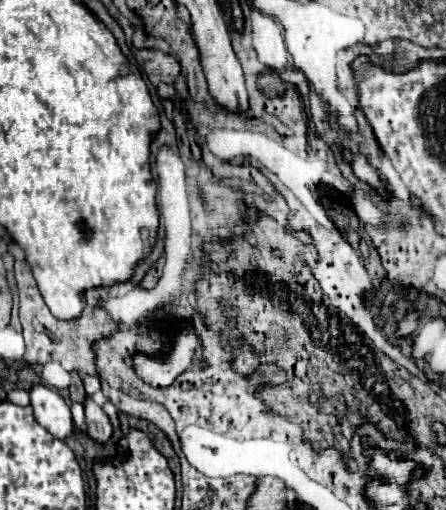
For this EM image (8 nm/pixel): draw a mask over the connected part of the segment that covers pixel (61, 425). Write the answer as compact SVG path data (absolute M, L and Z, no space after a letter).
M38 383L30 387L30 405L34 409L36 421L54 433L54 437L64 439L74 431L72 413L66 401L60 397L60 393L52 391L50 387Z

